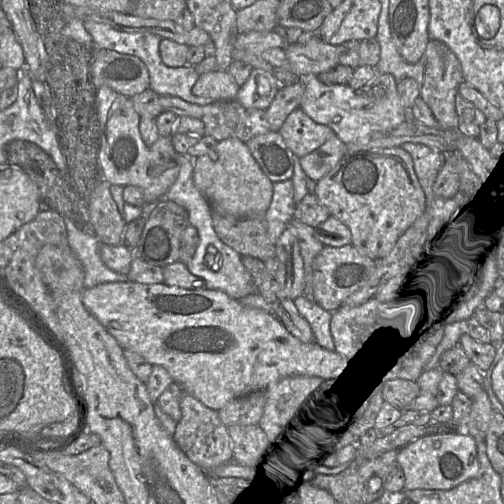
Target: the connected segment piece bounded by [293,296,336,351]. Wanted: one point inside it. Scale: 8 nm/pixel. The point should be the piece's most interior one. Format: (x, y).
(319, 319)

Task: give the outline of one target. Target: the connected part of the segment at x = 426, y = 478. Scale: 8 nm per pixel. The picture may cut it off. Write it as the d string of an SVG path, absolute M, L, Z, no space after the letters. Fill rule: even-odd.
M425 435L398 450L397 466L404 474L403 491L416 489L450 490L479 473L477 443L470 435Z

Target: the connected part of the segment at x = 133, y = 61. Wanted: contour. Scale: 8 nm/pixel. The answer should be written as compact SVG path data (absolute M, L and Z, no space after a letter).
M110 49L94 51L91 65L94 84L97 87L107 86L128 98L149 88L149 72L144 62L134 55L122 54Z

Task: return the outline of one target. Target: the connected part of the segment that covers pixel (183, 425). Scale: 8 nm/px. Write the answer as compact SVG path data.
M183 392L180 400L181 419L172 438L187 458L203 470L212 470L233 460L228 428L220 420L218 411L210 409L190 394Z

